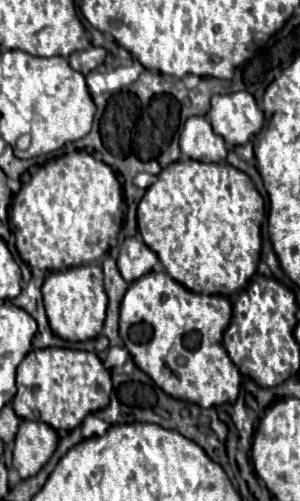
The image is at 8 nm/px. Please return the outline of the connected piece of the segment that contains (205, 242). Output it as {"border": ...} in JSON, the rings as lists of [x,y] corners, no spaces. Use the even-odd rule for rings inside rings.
{"border":[[[178,160],[178,162],[172,162],[168,168],[164,168],[160,174],[158,174],[158,180],[146,190],[144,198],[140,200],[138,204],[138,228],[140,228],[140,234],[144,238],[144,242],[148,244],[148,248],[152,248],[160,262],[164,264],[166,272],[180,284],[184,284],[188,290],[192,292],[208,292],[208,294],[220,294],[220,296],[230,296],[242,288],[248,286],[248,280],[252,280],[254,272],[256,272],[256,266],[258,266],[258,260],[260,260],[260,252],[262,249],[262,242],[268,240],[268,218],[265,207],[266,217],[264,220],[264,200],[262,196],[258,194],[254,182],[250,180],[248,174],[244,174],[242,170],[230,166],[230,164],[204,164],[204,162],[198,162],[198,160]]]}

